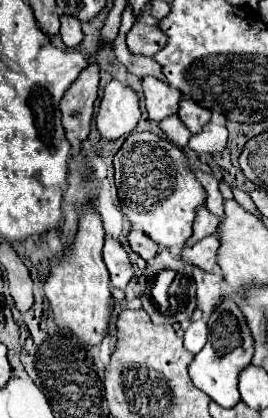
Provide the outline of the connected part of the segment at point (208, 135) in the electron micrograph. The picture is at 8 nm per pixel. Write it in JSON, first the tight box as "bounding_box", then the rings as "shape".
{"bounding_box":[189,123,227,153],"shape":[[[207,123],[197,135],[189,139],[189,147],[197,153],[217,153],[223,151],[227,143],[227,129],[223,125]]]}

